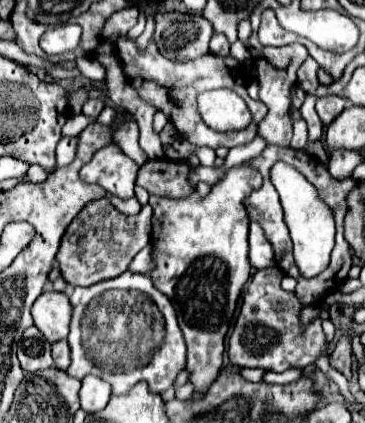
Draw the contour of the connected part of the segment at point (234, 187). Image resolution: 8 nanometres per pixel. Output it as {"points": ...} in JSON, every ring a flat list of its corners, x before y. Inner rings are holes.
{"points":[[234,166,228,168,220,182,216,182,208,196,200,196,192,192,186,198,162,198,150,196,150,206,154,208,152,216,152,244,154,244,154,258,156,268,152,270,150,278,162,294,170,298,178,312,178,324,184,334,188,346,188,362,186,370,190,370,190,382,194,384,196,392,208,390,208,386,218,378,224,354,224,338,228,332,230,318,234,314,238,296,242,286,250,278,250,260,248,260,248,214,244,210,244,198,262,186,262,174,252,166]]}

